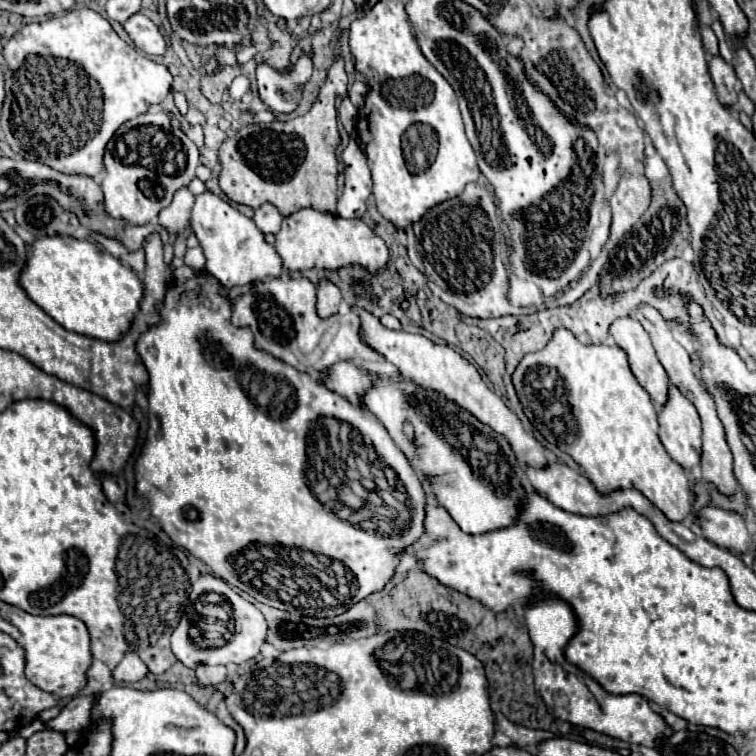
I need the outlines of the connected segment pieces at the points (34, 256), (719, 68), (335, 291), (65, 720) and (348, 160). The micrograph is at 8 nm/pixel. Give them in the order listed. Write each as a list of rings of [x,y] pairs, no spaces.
[[[42,237],[30,245],[28,265],[22,271],[20,283],[28,297],[42,307],[54,321],[58,321],[64,329],[82,333],[86,337],[94,337],[100,341],[118,341],[126,329],[130,329],[130,321],[134,321],[140,311],[140,303],[144,299],[144,283],[136,271],[126,267],[120,259],[112,257],[108,251],[100,249],[90,241],[78,241],[74,237]]]
[[[714,55],[708,63],[708,71],[712,75],[718,99],[724,105],[736,103],[736,73],[730,63],[726,63],[720,55]]]
[[[320,281],[318,287],[318,315],[320,317],[332,317],[334,313],[338,313],[338,305],[342,301],[342,293],[340,289],[330,283],[330,281]]]
[[[98,693],[74,697],[58,717],[46,723],[48,729],[60,733],[68,733],[68,731],[80,733],[82,729],[86,729],[86,725],[90,725],[90,709],[94,709],[94,701],[98,701]]]
[[[350,139],[348,147],[342,153],[342,159],[346,163],[346,181],[342,197],[338,199],[336,213],[344,219],[362,217],[366,213],[366,199],[372,193],[372,179],[366,155],[362,147],[354,139]]]

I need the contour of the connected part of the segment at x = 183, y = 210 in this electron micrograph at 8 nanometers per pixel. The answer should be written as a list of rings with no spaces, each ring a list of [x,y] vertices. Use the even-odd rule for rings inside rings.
[[[186,187],[180,189],[178,193],[174,193],[174,201],[166,209],[160,211],[160,215],[158,215],[160,225],[166,227],[170,235],[184,231],[192,205],[194,205],[194,195]]]

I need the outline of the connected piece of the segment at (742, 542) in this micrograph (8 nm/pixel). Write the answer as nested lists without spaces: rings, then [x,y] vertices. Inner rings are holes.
[[[706,507],[696,517],[696,523],[704,531],[706,539],[716,543],[718,547],[736,551],[738,555],[744,555],[752,549],[752,537],[748,533],[746,521],[736,511]]]

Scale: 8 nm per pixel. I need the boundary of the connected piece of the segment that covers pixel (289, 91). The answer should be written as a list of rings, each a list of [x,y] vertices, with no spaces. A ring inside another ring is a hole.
[[[304,55],[298,59],[298,63],[292,67],[288,75],[280,75],[272,67],[260,65],[256,69],[256,79],[258,79],[258,93],[262,101],[274,113],[294,111],[300,101],[300,87],[304,85],[304,81],[310,79],[312,69],[314,69],[312,59]]]

